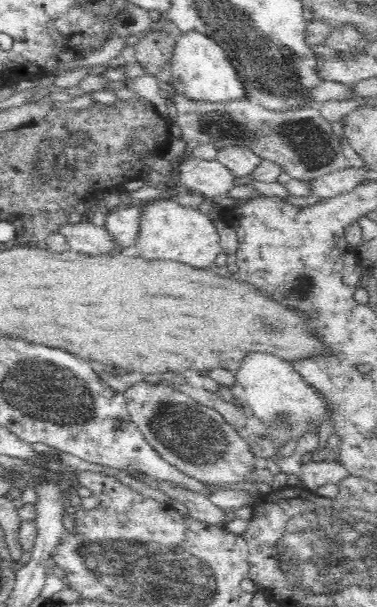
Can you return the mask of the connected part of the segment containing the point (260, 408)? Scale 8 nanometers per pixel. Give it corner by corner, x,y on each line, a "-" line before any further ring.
250,351
242,357
240,367
234,373
238,384
245,389
243,400
253,408
257,417
268,424
275,439
280,443
298,441
307,432
311,422
320,425
321,416
328,417
326,404
322,402
320,395
308,388
308,384
292,370
290,363
280,356
264,351

